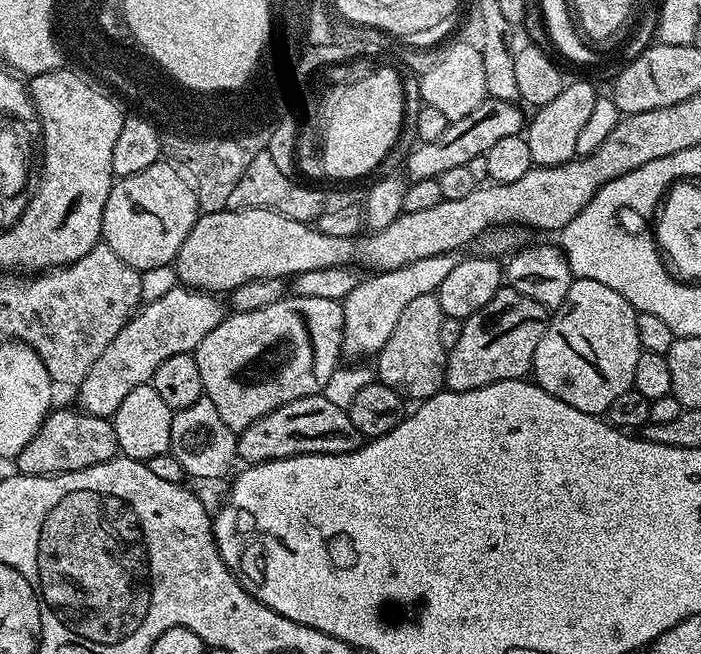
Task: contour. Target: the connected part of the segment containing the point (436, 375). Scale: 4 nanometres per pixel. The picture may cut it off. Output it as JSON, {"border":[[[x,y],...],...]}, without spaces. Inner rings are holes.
{"border":[[[418,294],[418,298],[413,298],[406,310],[402,310],[398,322],[394,325],[394,334],[386,338],[386,346],[382,346],[376,360],[376,372],[379,383],[388,387],[389,393],[397,397],[405,396],[411,402],[423,402],[431,398],[436,392],[445,387],[444,368],[448,365],[448,352],[442,346],[440,332],[445,315],[438,298],[434,294]]]}

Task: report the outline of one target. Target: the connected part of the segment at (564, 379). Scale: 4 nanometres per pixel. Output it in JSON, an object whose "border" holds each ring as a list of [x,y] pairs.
{"border":[[[573,279],[566,298],[551,313],[546,334],[542,334],[542,342],[538,342],[538,350],[534,350],[531,375],[535,383],[554,394],[554,398],[566,402],[566,406],[574,406],[574,410],[582,410],[591,416],[607,413],[610,402],[614,402],[618,394],[626,394],[634,382],[634,369],[642,351],[636,314],[630,302],[626,302],[622,294],[610,290],[610,286],[602,286],[602,282],[593,280]]]}

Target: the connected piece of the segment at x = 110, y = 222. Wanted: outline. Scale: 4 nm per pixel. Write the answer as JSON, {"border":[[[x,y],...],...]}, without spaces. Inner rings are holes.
{"border":[[[158,162],[138,174],[119,177],[113,183],[106,198],[100,234],[103,243],[114,250],[122,262],[142,273],[175,261],[182,242],[186,242],[186,234],[196,225],[197,215],[196,196],[190,186],[182,182],[171,164]]]}

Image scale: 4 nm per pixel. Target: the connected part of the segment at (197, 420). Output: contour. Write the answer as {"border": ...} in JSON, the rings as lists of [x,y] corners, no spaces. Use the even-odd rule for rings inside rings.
{"border":[[[202,398],[194,406],[177,408],[172,414],[170,426],[170,454],[180,463],[182,470],[189,477],[197,476],[200,480],[216,480],[228,472],[232,463],[237,463],[237,433],[222,422],[222,414],[214,407],[214,402]]]}

